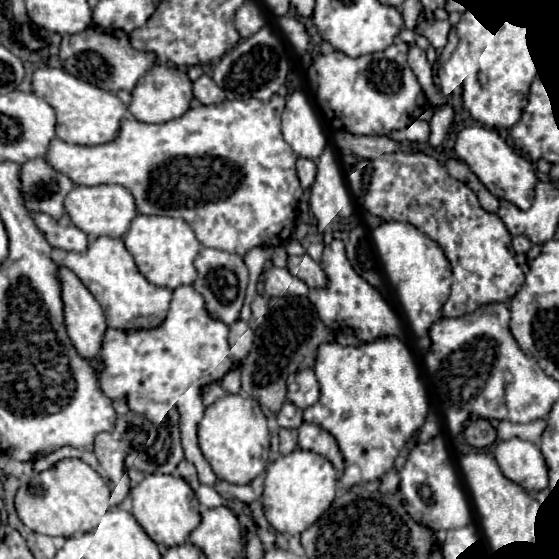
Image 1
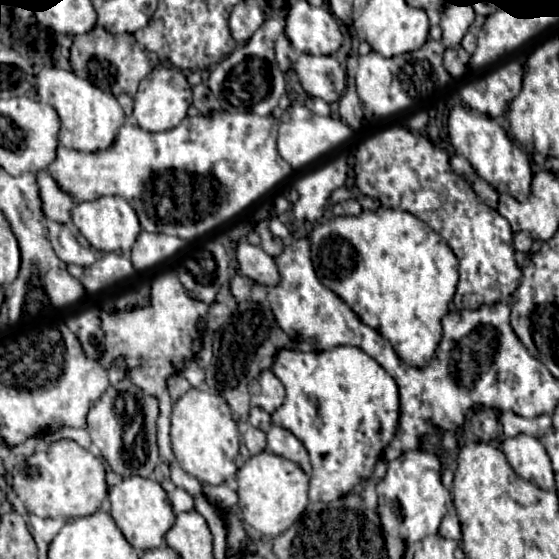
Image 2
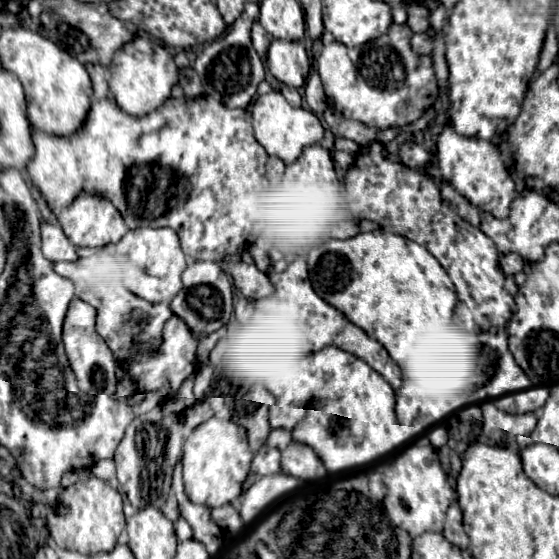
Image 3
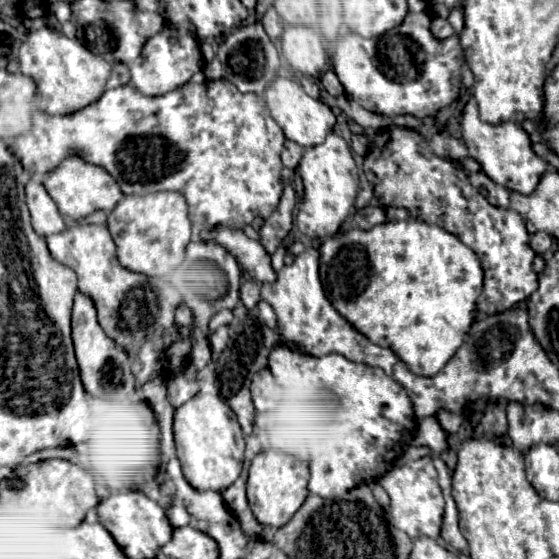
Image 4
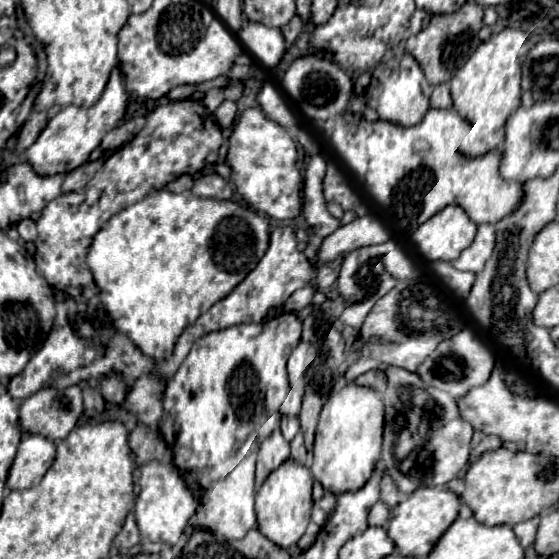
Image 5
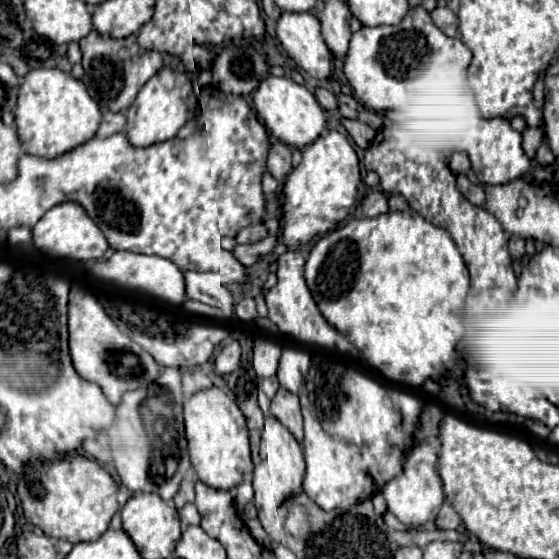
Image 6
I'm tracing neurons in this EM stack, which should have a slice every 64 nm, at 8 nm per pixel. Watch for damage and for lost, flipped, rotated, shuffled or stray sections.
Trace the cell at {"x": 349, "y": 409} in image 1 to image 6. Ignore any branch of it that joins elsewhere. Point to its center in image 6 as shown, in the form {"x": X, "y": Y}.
{"x": 356, "y": 406}

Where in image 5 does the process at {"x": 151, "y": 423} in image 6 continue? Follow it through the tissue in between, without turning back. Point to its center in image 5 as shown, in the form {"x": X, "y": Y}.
{"x": 426, "y": 443}

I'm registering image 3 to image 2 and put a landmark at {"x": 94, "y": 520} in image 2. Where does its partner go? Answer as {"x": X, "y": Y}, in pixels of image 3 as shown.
{"x": 116, "y": 554}

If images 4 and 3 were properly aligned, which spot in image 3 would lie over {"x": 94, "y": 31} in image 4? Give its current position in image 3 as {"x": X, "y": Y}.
{"x": 65, "y": 28}

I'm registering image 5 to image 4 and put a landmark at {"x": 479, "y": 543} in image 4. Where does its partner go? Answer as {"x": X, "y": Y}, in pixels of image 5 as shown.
{"x": 99, "y": 537}

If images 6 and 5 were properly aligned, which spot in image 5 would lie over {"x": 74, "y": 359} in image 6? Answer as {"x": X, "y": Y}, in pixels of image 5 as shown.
{"x": 495, "y": 371}

